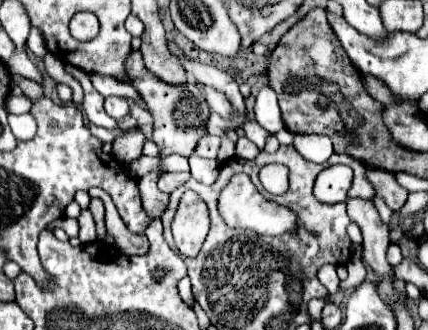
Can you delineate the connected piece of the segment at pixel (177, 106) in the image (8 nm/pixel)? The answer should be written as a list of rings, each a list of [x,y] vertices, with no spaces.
[[[131,52],[125,60],[125,72],[129,74],[131,86],[139,92],[141,100],[145,102],[147,110],[153,116],[153,142],[159,148],[159,156],[165,158],[169,154],[181,154],[191,156],[201,136],[207,134],[207,120],[211,114],[211,108],[201,92],[189,92],[187,86],[169,86],[167,82],[161,82],[157,76],[153,76],[145,66],[141,52]]]

